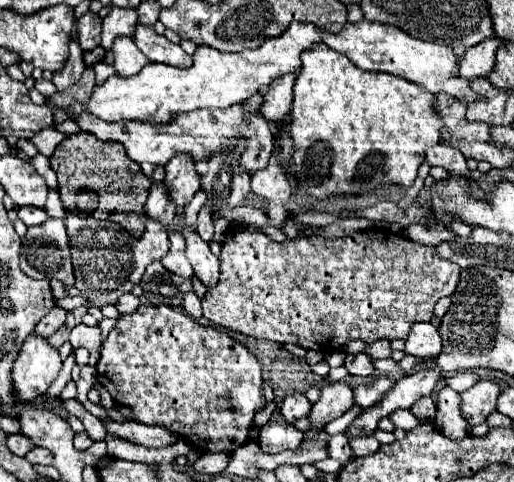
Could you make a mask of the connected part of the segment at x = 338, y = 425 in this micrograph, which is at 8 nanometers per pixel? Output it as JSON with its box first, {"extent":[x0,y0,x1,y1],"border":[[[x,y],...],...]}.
{"extent":[326,407,362,435],"border":[[[352,407],[352,409],[348,409],[342,417],[338,417],[338,419],[334,419],[334,421],[330,421],[330,425],[326,425],[326,433],[328,435],[336,435],[336,433],[342,433],[348,425],[350,425],[350,421],[354,421],[354,417],[358,417],[358,413],[360,413],[362,409],[356,409],[356,407]]]}

